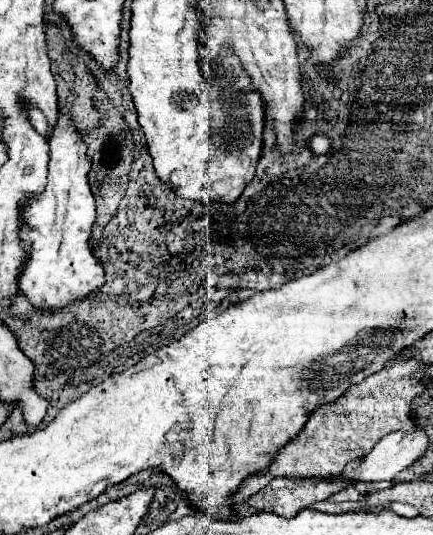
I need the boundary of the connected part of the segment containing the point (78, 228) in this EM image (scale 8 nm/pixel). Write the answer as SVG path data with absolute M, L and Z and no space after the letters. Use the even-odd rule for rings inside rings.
M36 107L28 109L28 117L36 131L50 139L50 171L46 191L30 197L22 209L22 241L30 245L30 259L20 275L18 289L36 309L50 313L82 301L94 289L102 287L104 269L98 265L88 243L96 219L96 205L88 183L90 161L86 157L86 143L74 131L68 115L60 115L54 129L46 125L46 117Z

